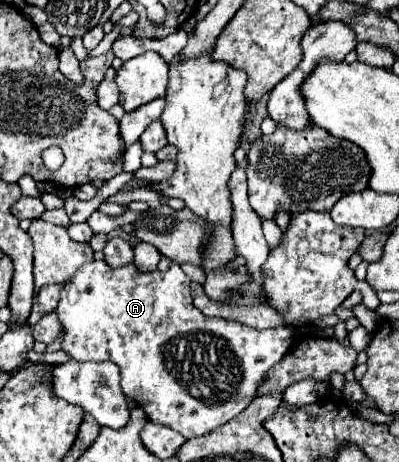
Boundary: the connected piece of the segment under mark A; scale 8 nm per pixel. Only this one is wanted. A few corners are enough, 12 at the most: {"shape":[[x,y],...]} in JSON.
{"shape":[[94,260],[62,349],[114,361],[186,439],[240,415],[292,347],[192,305],[178,263]]}

